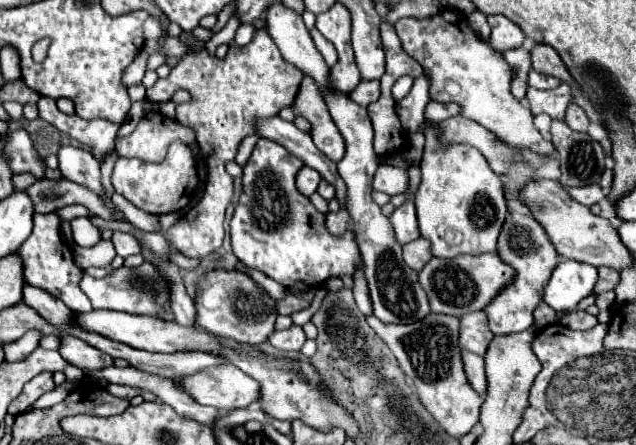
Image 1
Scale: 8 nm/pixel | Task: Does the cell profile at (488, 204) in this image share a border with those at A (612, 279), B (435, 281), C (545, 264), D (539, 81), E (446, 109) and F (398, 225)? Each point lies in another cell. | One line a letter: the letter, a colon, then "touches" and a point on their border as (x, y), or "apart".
A: apart
B: touches (464, 253)
C: touches (499, 230)
D: apart
E: touches (432, 121)
F: touches (416, 218)

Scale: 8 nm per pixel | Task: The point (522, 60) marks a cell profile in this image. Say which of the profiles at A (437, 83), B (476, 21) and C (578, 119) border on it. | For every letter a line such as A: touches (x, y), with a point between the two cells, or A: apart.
A: touches (511, 78)
B: apart
C: apart

